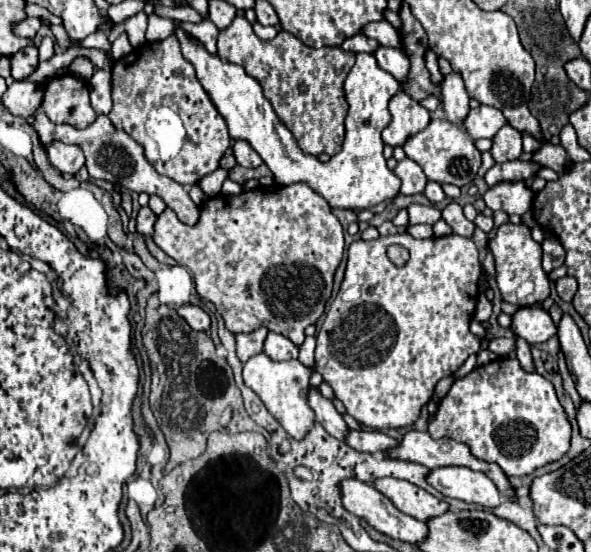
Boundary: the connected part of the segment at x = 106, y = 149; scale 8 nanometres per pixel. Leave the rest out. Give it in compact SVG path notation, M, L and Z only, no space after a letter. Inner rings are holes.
M38 109L34 113L34 123L32 127L36 129L36 133L40 135L40 141L44 147L48 147L48 143L52 143L52 139L60 139L62 143L74 143L78 147L82 147L84 155L86 155L86 169L90 173L92 179L104 179L110 181L114 185L126 187L128 191L136 191L136 193L148 193L148 195L158 195L166 201L166 205L178 215L178 219L186 225L196 225L200 219L200 207L194 205L194 201L188 197L188 191L168 179L166 175L160 175L146 159L142 153L140 143L136 143L126 131L118 131L116 127L112 127L110 119L106 115L98 115L98 119L88 127L88 129L76 129L70 125L56 125L52 123L46 113L42 109Z

